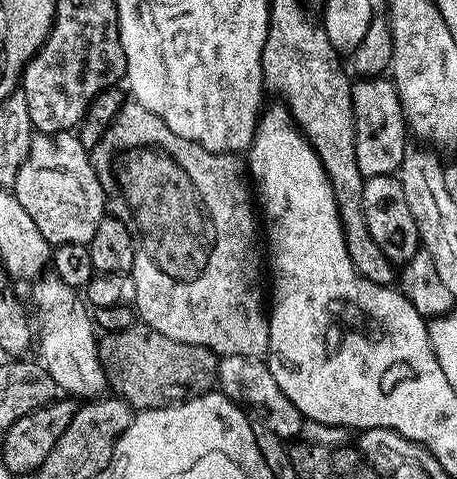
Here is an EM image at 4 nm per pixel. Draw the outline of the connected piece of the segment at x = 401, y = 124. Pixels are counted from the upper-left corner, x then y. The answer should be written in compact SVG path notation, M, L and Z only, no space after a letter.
M364 76L351 86L353 122L355 123L355 149L357 170L369 176L394 176L409 150L409 129L399 104L395 81L382 76Z

